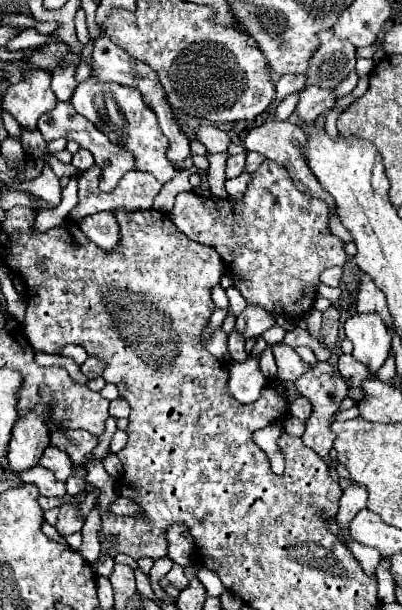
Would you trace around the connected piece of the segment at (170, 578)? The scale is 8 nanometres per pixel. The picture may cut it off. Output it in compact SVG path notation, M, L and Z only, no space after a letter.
M174 563L172 569L159 581L159 584L163 589L174 586L182 591L189 584L189 580L184 575L184 568Z

